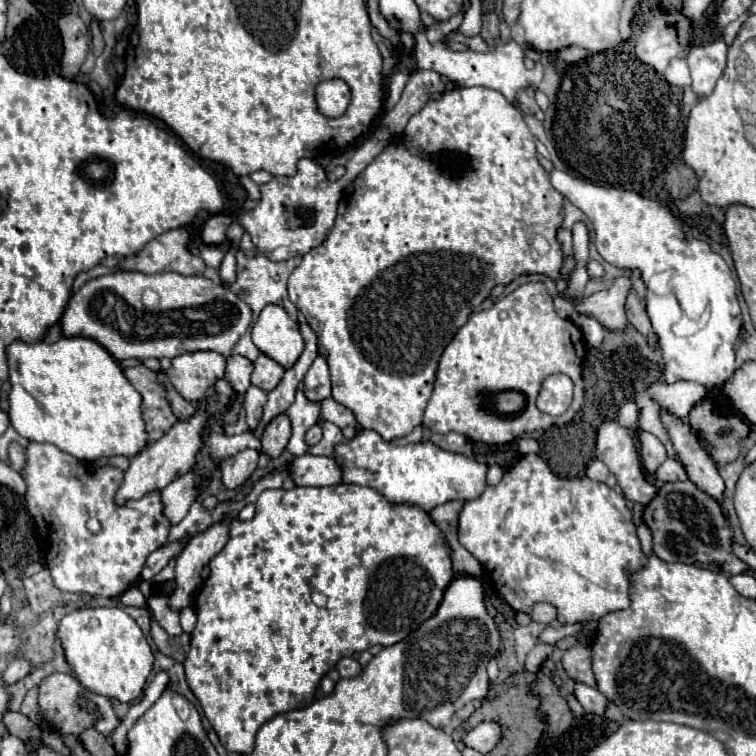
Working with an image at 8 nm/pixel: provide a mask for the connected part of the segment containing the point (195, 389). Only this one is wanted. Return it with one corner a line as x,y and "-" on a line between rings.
194,351
172,359
172,367
166,371
176,391
190,403
196,403
206,395
208,387
224,377
226,357
214,351

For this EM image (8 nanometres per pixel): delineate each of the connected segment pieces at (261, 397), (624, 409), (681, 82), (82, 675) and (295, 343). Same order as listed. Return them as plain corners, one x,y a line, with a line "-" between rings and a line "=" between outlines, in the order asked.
252,385
252,387
246,391
244,411
246,411
246,419
248,419
250,429
256,427
256,423
258,423
258,419
260,419
260,415
262,415
262,407
264,407
266,399
268,399
268,393
262,391
260,387
254,387
254,385
=
626,399
619,409
618,422
624,427
630,427
638,422
638,407
633,399
=
682,59
672,61
670,67
666,69
664,77
666,77
668,83
672,83
672,85
676,85
676,87
686,87
686,85
692,83
692,77
690,77
690,71
688,71
688,65
686,65
686,61
682,61
=
118,607
72,611
60,621
58,637
66,651
66,661
86,689
122,703
132,703
142,695
154,667
154,653
142,629
126,611
=
266,305
262,309
252,327
252,341
284,369
292,367
304,351
304,337
300,335
298,323
278,305

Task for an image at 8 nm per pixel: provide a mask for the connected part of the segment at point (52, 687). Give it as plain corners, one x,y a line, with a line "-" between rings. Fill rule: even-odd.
52,673
40,683
40,709
58,731
80,735
94,725
90,705
80,699
82,685
66,673

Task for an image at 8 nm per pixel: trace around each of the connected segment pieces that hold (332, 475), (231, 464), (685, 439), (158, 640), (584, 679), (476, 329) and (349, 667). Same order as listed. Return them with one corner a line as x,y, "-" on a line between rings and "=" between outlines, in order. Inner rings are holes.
310,453
292,459
290,475
296,481
296,485
324,487
340,483
340,467
336,467
336,459
316,457
=
244,449
238,455
226,459
220,469
222,469
222,481
228,489
238,489
246,483
246,479
256,471
260,451
256,449
=
660,411
660,421
668,431
668,437
676,449
678,461
684,465
692,483
700,487
708,497
722,503
724,497
724,479
720,477
714,461
708,457
704,447
698,441
698,435
692,431
690,423
680,419
670,411
=
152,619
152,639
164,655
170,655
176,661
184,661
190,651
190,635
182,633
182,639
172,639
168,633
162,633
160,625
=
578,641
574,647
570,647
562,657
562,665
574,681
596,687
592,673
592,647
586,641
=
540,281
538,283
524,283
524,285
516,287
510,295
504,295
502,299
498,299
490,309
472,313
468,323
454,335
454,339
450,341
450,345
444,349
444,353
440,357
434,393
428,401
422,423
432,433
456,431
456,433
466,435
472,441
482,441
488,445
504,445
504,443
514,441
522,433
546,431
552,425
564,425
584,407
584,401
586,401
584,377
582,377
582,363
586,359
586,353
588,353
588,349
586,349
586,343
584,343
580,329
570,319
562,319
556,315
552,301
548,299
546,287
-
556,373
568,375
574,383
574,401
570,405
570,409
560,417
544,415
536,407
536,397
542,389
544,379
550,375
556,375
-
506,389
522,391
526,395
526,407
520,415
502,417
502,415
486,409
486,395
490,395
494,391
506,391
=
344,657
344,659
340,659
340,661
338,661
336,669
338,669
340,677
354,677
354,675
358,675
358,673
360,673
362,665
360,665
360,663
356,661
356,659
350,659
350,657

